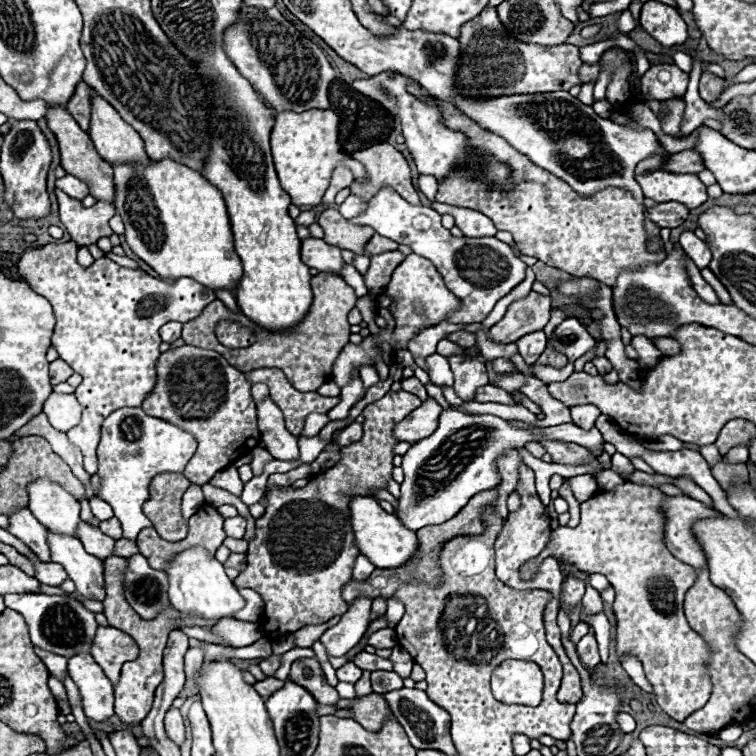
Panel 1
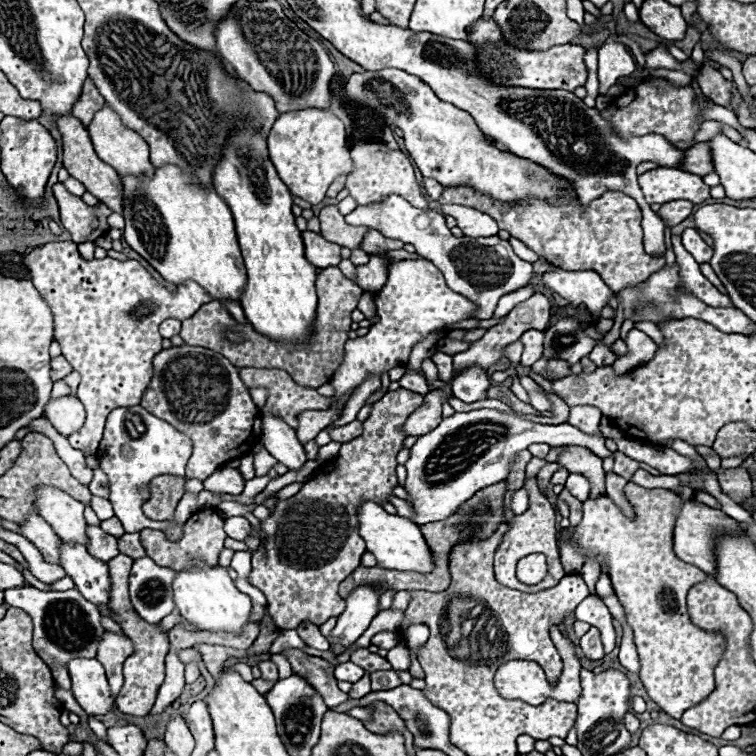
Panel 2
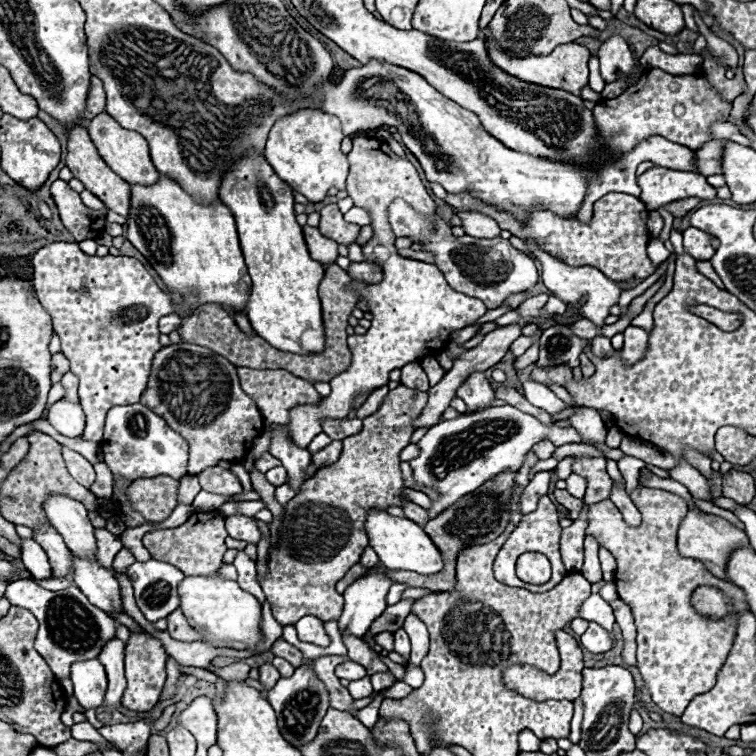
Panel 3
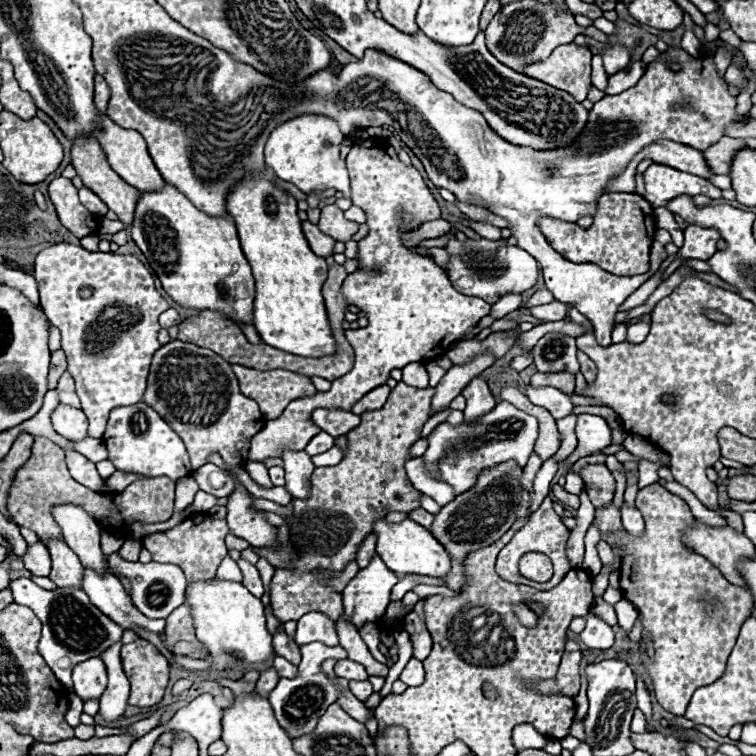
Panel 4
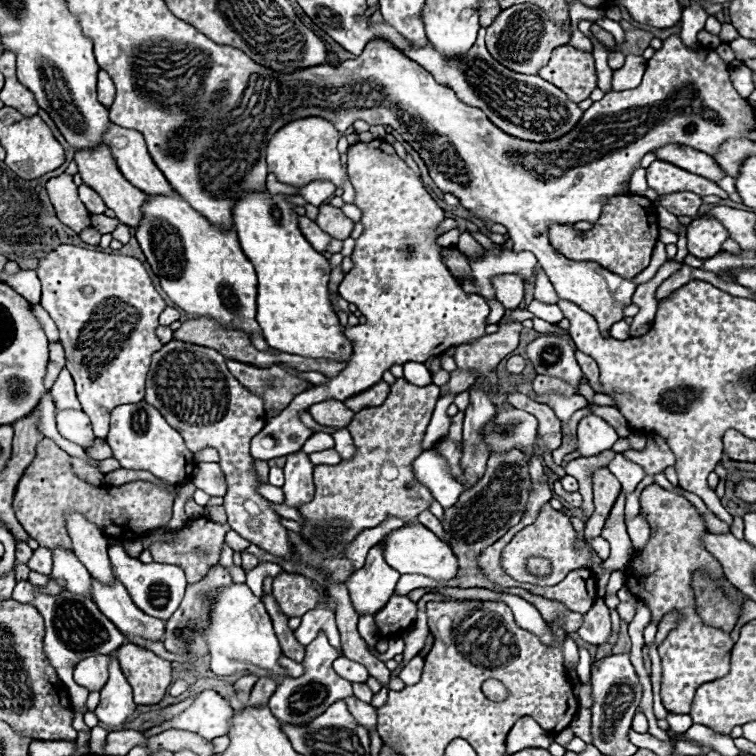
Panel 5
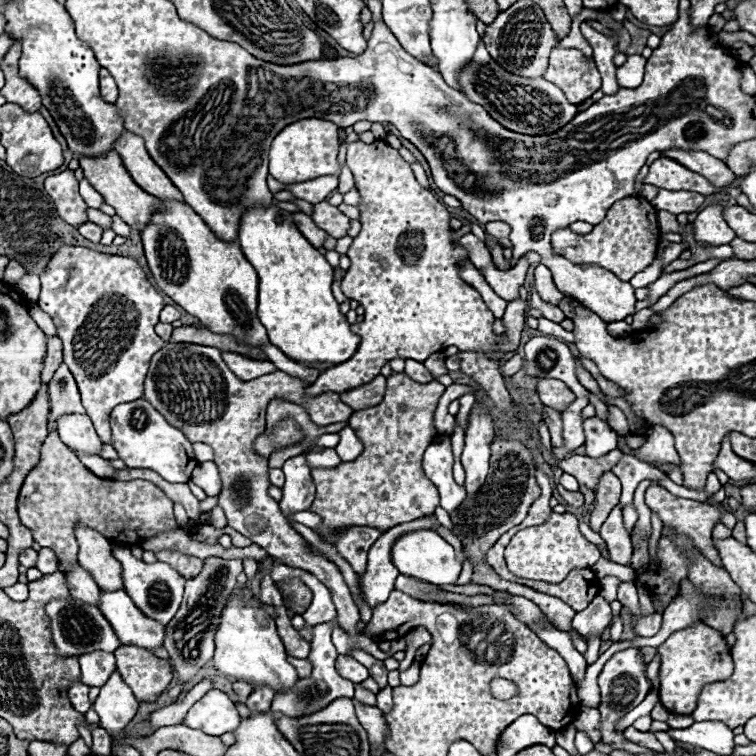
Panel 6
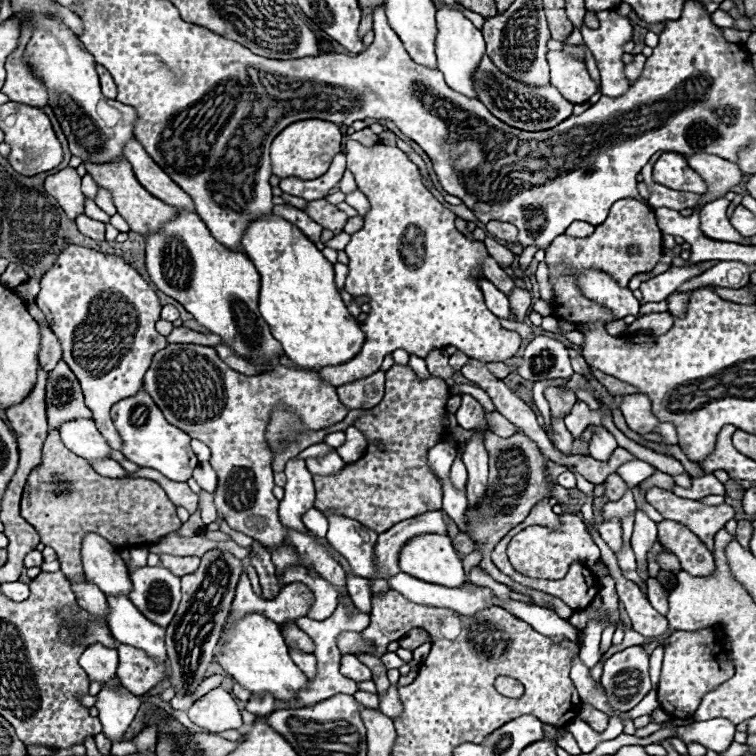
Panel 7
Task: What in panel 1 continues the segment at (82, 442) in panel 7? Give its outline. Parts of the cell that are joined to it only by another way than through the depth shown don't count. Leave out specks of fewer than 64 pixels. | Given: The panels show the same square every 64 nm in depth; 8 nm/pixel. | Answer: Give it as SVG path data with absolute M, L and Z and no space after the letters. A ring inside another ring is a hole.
M52 392L44 402L42 412L48 416L50 424L60 432L68 432L80 422L80 404L74 394Z

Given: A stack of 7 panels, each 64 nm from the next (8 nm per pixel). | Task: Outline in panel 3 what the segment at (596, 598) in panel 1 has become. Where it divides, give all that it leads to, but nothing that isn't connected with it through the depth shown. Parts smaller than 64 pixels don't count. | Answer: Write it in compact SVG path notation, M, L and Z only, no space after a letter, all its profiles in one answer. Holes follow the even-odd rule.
M586 536L584 546L586 546L586 558L584 558L584 566L580 568L580 572L590 584L596 584L602 580L602 570L600 570L600 560L598 560L598 544L592 536Z

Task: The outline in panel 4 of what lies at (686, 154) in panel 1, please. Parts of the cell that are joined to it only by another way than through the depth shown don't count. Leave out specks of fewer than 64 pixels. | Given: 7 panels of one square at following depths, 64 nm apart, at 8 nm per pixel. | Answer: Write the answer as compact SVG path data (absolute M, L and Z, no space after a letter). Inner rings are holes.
M722 136L716 144L712 144L712 148L706 148L702 154L704 154L704 158L710 164L710 172L714 172L714 174L728 174L732 156L738 150L742 150L742 148L746 148L746 146L740 140Z

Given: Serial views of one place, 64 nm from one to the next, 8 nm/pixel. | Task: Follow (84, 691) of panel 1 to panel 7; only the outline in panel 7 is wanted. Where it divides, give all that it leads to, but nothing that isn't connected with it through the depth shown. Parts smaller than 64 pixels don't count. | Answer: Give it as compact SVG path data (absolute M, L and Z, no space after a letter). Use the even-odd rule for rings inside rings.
M94 644L84 650L80 656L80 666L88 674L90 682L108 682L116 674L118 654L114 648L104 648L102 644Z

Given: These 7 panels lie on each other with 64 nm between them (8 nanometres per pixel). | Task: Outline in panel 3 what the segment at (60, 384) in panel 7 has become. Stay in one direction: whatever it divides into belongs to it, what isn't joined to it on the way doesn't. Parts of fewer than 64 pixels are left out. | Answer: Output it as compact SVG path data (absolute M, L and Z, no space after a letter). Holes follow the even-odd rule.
M66 372L64 378L62 378L62 386L66 388L66 400L70 402L78 402L78 396L76 396L76 390L78 390L78 378L72 374L72 372Z

